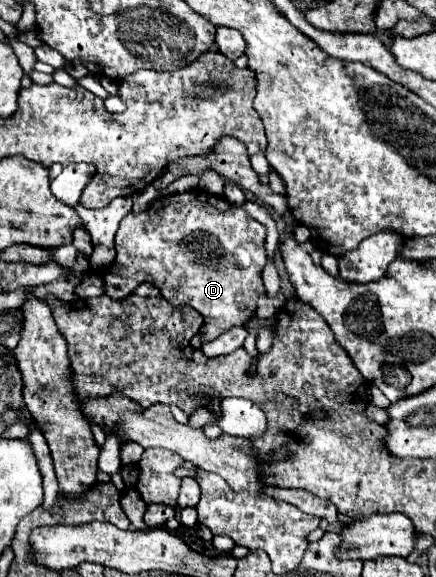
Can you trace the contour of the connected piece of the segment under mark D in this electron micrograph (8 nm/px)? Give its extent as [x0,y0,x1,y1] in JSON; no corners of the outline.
[104,188,266,342]

